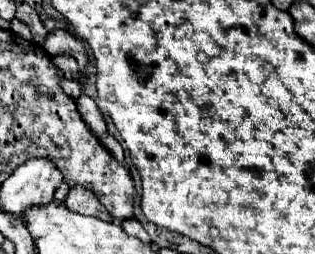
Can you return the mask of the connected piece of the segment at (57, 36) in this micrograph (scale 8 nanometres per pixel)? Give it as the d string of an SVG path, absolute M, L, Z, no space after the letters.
M53 30L53 32L49 32L40 46L52 57L61 53L73 54L73 58L77 60L81 72L83 72L83 68L87 64L87 54L85 54L83 42L75 40L65 30Z

